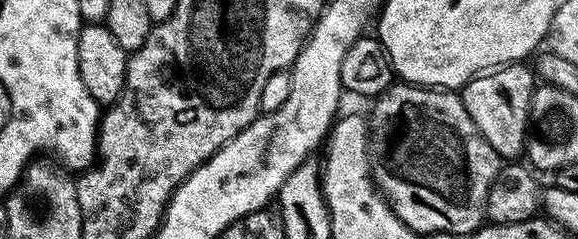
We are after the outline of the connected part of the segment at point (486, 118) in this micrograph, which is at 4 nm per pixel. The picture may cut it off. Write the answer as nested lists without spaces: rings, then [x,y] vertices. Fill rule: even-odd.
[[[514,63],[486,71],[472,79],[460,90],[467,115],[479,127],[483,139],[495,147],[501,157],[512,159],[526,152],[529,132],[529,104],[535,88],[535,73],[528,64]]]

